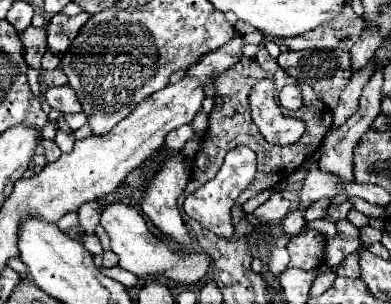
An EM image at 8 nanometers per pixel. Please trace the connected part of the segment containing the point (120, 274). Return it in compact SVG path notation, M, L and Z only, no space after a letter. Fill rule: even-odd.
M102 265L99 269L104 275L120 282L125 288L134 287L138 283L138 278L134 274L122 269L120 266L106 268Z

